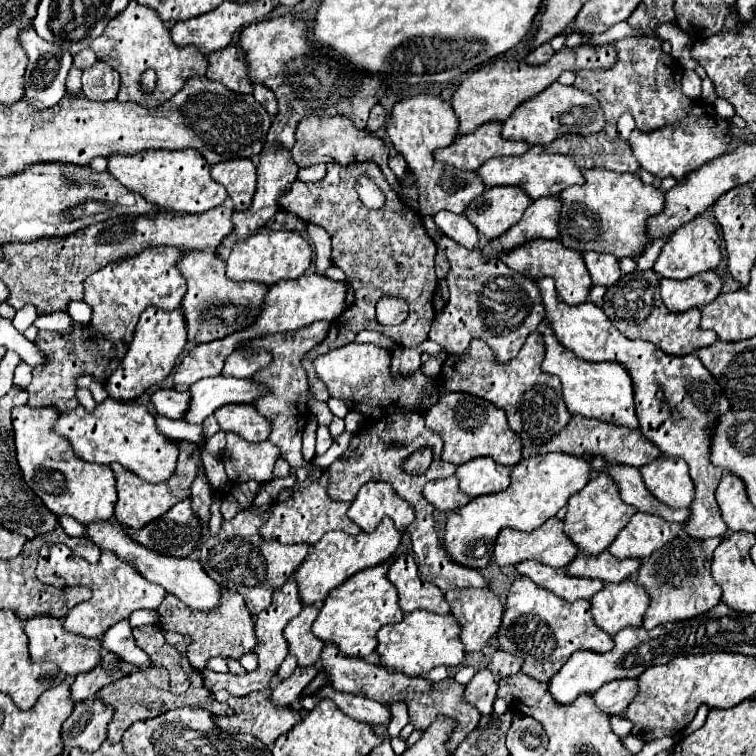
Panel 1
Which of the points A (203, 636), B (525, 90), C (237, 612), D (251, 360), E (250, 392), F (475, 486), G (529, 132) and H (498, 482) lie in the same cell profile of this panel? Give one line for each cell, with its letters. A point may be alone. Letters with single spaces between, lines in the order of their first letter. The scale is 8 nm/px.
A C
B
D
E
F H
G

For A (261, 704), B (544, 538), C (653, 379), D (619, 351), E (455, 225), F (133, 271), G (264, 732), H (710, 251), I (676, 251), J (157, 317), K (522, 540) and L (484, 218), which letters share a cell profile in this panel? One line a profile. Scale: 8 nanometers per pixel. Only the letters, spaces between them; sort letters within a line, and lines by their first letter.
A G
B K
C D
E
F
H I
J
L

